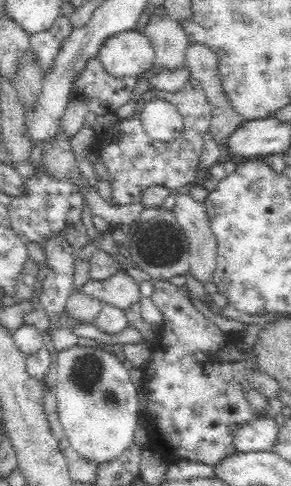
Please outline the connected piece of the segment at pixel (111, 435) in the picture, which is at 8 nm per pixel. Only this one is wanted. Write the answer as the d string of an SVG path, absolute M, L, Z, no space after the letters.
M76 345L54 356L58 364L58 414L65 437L76 452L97 465L117 460L130 448L141 417L137 379L130 376L116 355L99 346Z

